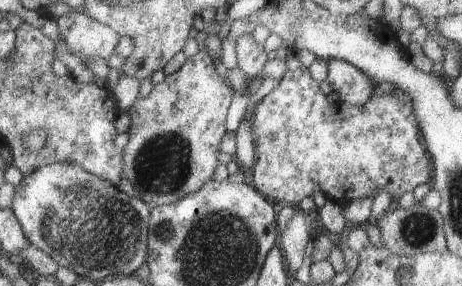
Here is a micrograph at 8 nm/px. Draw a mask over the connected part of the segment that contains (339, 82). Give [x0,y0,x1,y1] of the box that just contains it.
[328,60,379,106]

